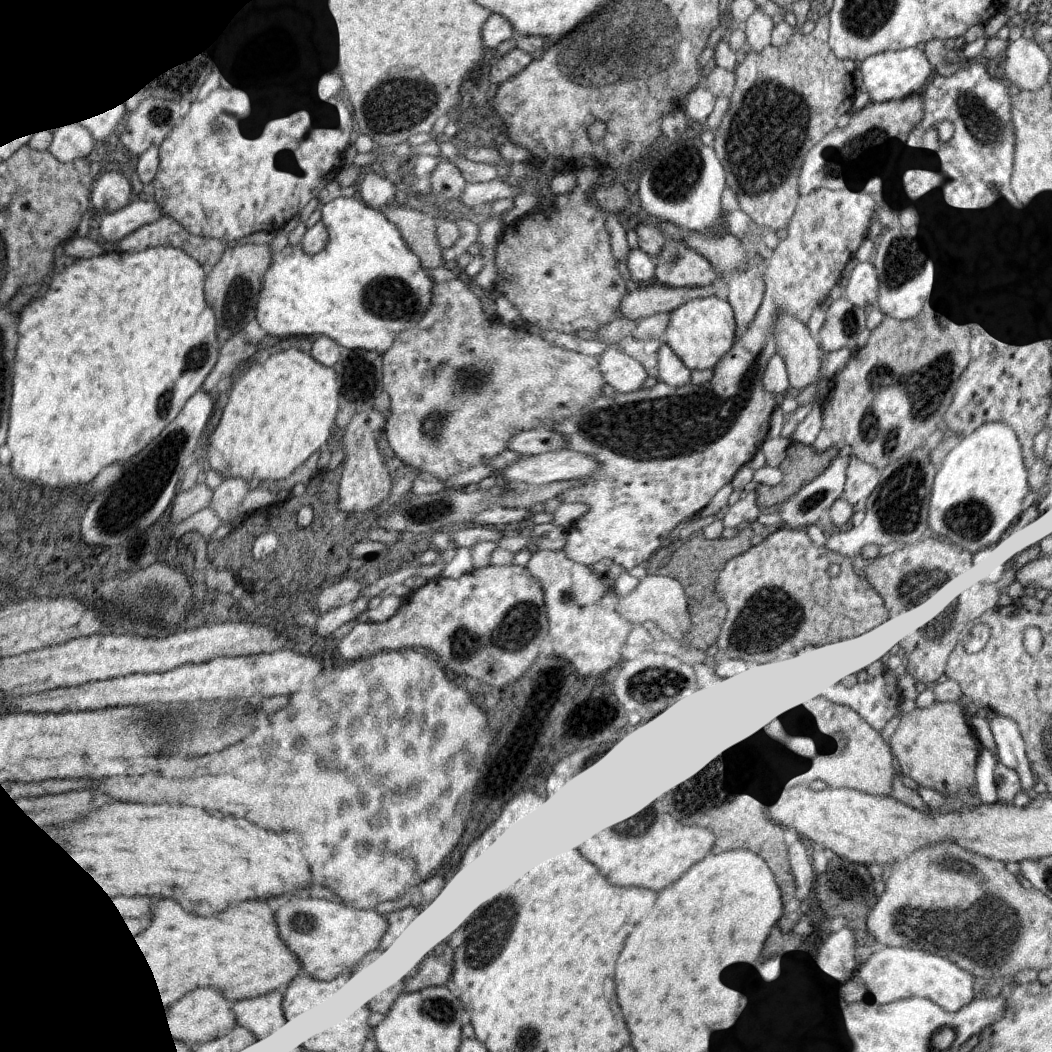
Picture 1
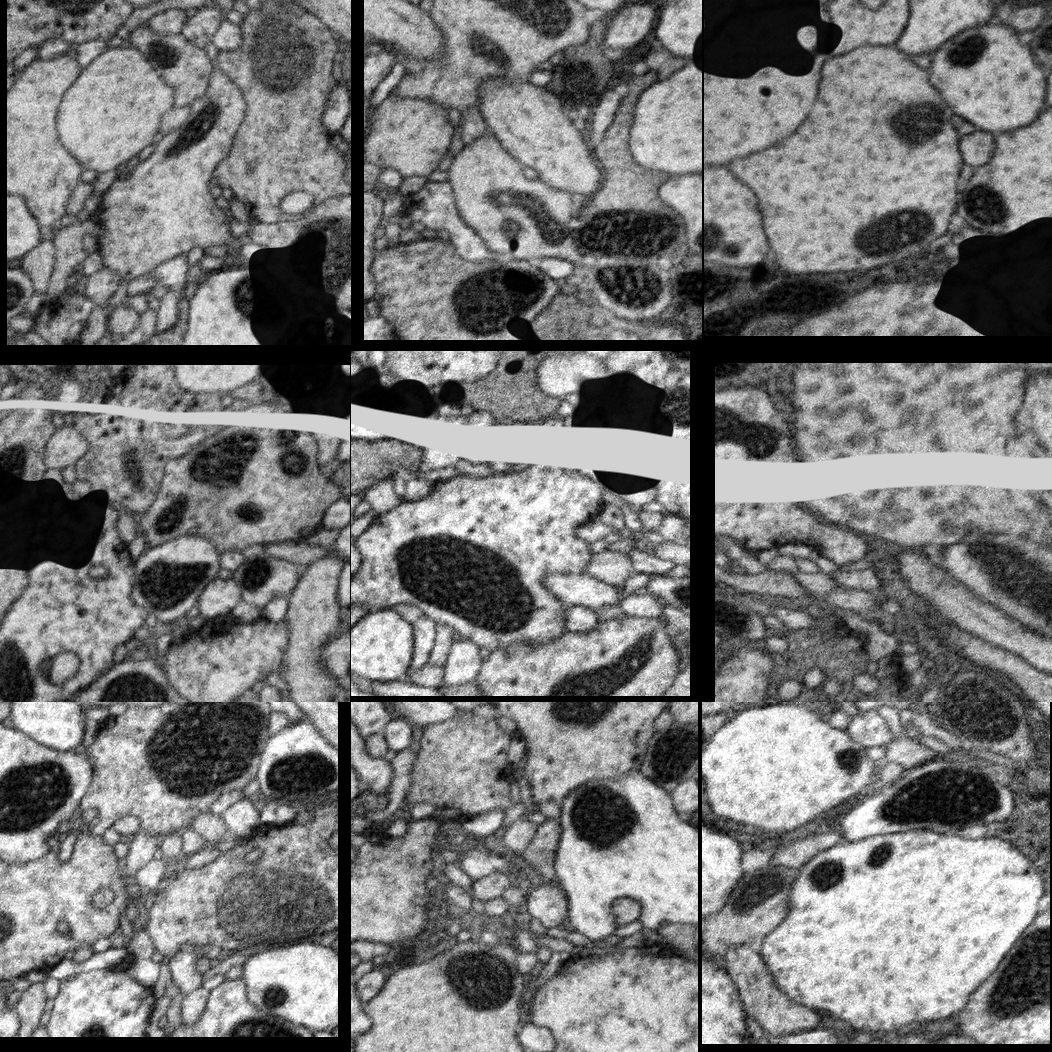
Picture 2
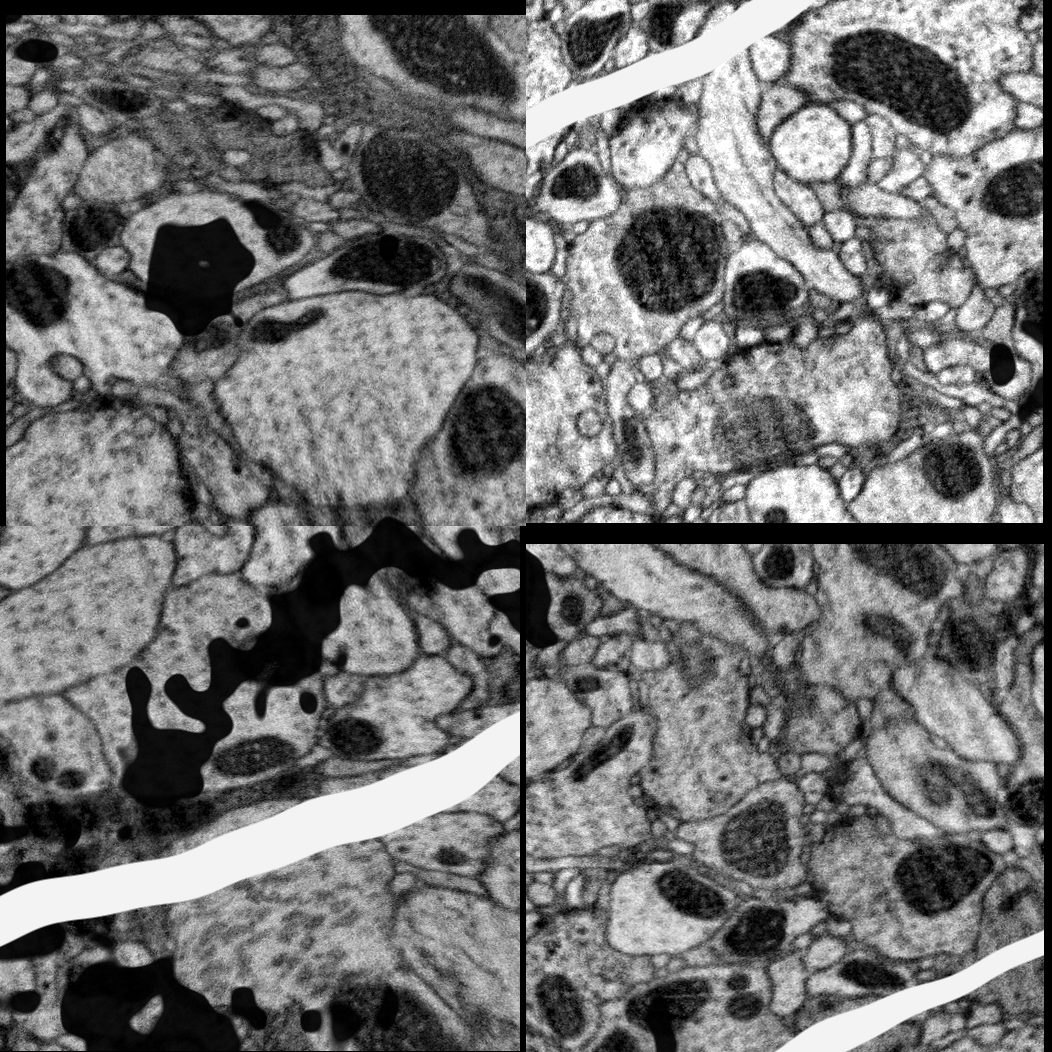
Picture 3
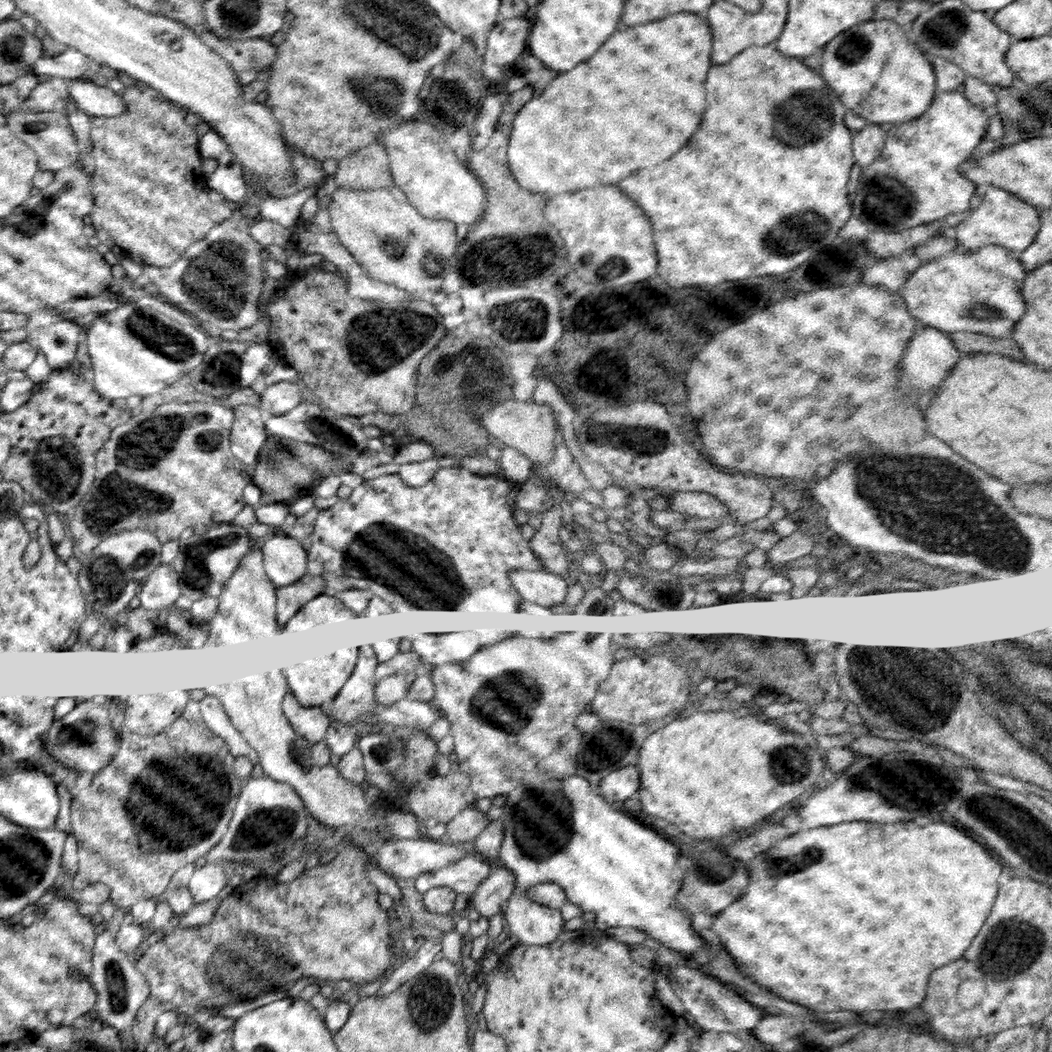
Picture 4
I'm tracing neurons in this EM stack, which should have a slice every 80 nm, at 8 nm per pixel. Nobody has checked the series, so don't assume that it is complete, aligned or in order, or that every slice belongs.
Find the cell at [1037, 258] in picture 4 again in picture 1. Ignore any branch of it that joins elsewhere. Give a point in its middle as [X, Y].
[262, 1017]

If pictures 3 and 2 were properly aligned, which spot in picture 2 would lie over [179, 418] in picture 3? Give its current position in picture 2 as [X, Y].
[734, 965]

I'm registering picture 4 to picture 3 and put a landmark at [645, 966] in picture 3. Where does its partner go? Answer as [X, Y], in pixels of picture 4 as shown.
[126, 408]

